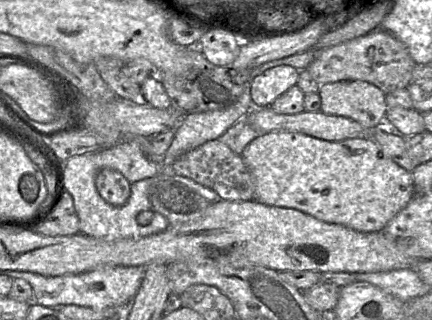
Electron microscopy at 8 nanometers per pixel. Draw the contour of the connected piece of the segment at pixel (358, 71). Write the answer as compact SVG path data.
M379 28L348 42L316 51L307 70L319 85L339 81L364 81L388 94L407 88L412 83L412 72L416 65L407 47L392 34Z

